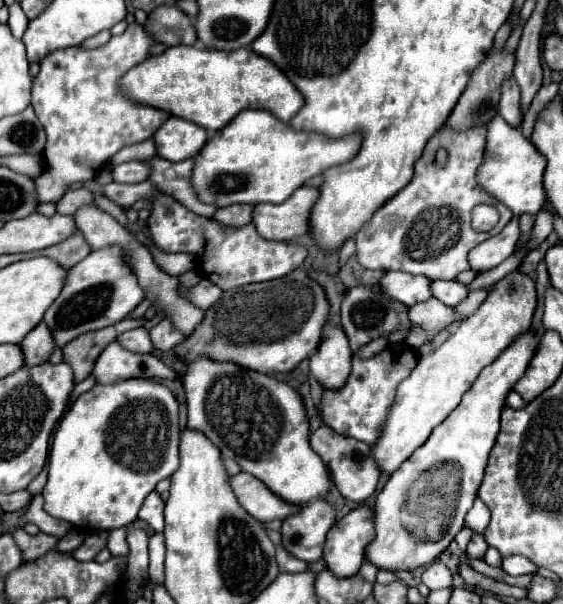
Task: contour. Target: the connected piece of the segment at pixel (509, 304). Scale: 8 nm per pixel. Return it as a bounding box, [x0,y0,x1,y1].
[373,272,537,474]

